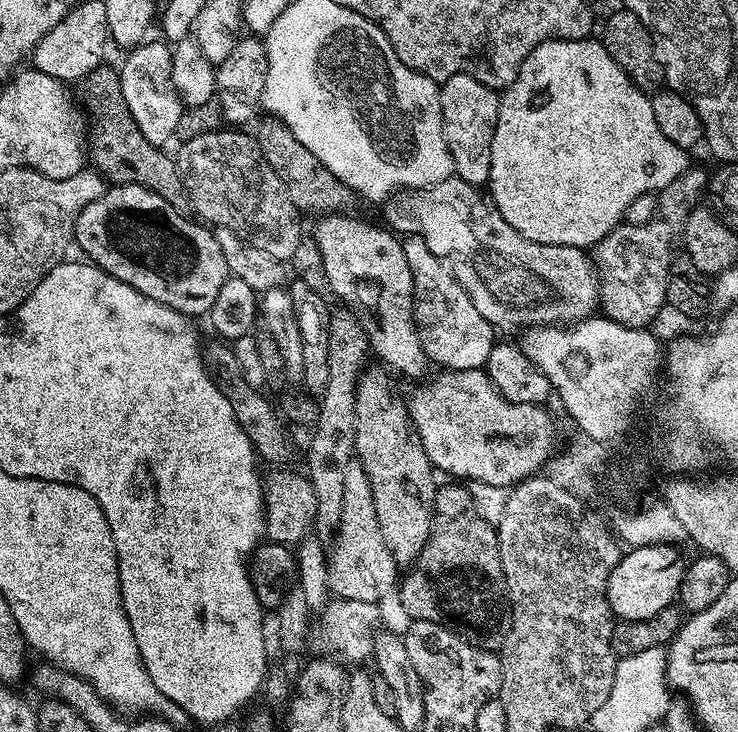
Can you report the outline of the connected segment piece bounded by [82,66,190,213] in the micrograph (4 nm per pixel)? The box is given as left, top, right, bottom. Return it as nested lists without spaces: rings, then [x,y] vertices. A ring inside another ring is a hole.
[[[101,66],[84,77],[84,104],[92,115],[90,120],[90,139],[86,144],[86,152],[90,164],[95,171],[101,173],[105,181],[117,184],[137,184],[149,188],[154,194],[166,198],[174,210],[187,213],[190,205],[180,171],[176,169],[175,159],[167,156],[157,145],[146,142],[142,138],[142,130],[138,130],[138,122],[130,114],[126,106],[126,98],[122,98],[122,82],[119,71],[115,67]]]

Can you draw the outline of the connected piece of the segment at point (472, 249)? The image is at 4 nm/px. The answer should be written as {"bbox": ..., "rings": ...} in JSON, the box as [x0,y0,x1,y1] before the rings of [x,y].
{"bbox":[382,178,600,332],"rings":[[[449,178],[429,188],[409,188],[407,190],[394,192],[387,200],[383,201],[382,208],[384,208],[385,218],[388,219],[388,221],[386,221],[387,227],[391,229],[393,233],[421,236],[430,246],[432,253],[446,261],[448,267],[451,268],[454,275],[456,275],[456,281],[463,286],[466,290],[466,294],[470,294],[474,306],[478,306],[478,314],[482,314],[482,318],[486,318],[486,322],[491,324],[493,329],[500,330],[500,328],[505,328],[506,331],[512,332],[515,328],[517,328],[517,330],[535,328],[537,324],[571,326],[578,320],[588,319],[597,311],[600,298],[600,285],[598,283],[598,273],[594,267],[593,261],[590,259],[589,253],[583,248],[539,244],[533,240],[526,239],[522,234],[518,234],[518,230],[514,230],[514,226],[510,226],[510,222],[506,222],[506,218],[502,218],[502,214],[496,209],[495,204],[492,203],[491,199],[489,199],[483,191],[478,190],[477,185],[467,184],[461,180]]]}

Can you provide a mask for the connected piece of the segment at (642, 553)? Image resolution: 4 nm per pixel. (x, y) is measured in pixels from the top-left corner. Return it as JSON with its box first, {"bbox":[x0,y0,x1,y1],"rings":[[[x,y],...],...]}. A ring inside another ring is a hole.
{"bbox":[608,544,686,620],"rings":[[[675,544],[646,545],[625,551],[608,579],[608,601],[613,617],[645,620],[669,607],[677,599],[686,567],[680,551]]]}

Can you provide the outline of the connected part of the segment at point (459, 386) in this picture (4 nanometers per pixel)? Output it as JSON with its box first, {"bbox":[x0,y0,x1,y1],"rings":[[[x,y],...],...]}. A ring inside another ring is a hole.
{"bbox":[406,368,557,490],"rings":[[[475,368],[474,370],[440,370],[440,371],[437,371],[437,373],[438,373],[437,376],[434,377],[433,380],[425,379],[423,382],[420,382],[420,383],[425,382],[425,384],[418,385],[417,388],[413,390],[412,397],[410,397],[410,398],[407,397],[407,400],[406,400],[406,407],[408,410],[408,419],[412,421],[412,431],[415,432],[416,437],[418,437],[418,439],[420,440],[420,445],[422,446],[422,450],[426,454],[426,458],[432,464],[433,469],[435,469],[435,471],[437,473],[445,472],[445,474],[448,475],[445,477],[448,477],[448,478],[459,478],[461,481],[464,481],[464,482],[469,482],[468,480],[477,480],[478,483],[489,484],[489,486],[492,488],[504,488],[503,490],[508,490],[508,489],[511,489],[513,486],[519,484],[521,480],[527,480],[528,477],[537,475],[537,473],[539,473],[541,471],[544,464],[547,463],[547,461],[549,459],[551,459],[551,457],[557,451],[556,424],[554,421],[552,421],[551,414],[547,412],[549,410],[547,407],[544,407],[544,406],[541,406],[538,404],[512,404],[512,403],[510,403],[510,401],[507,400],[506,398],[502,398],[502,394],[499,392],[498,389],[496,389],[496,387],[494,386],[494,382],[490,382],[488,373],[487,373],[487,371],[485,371],[484,368]]]}

